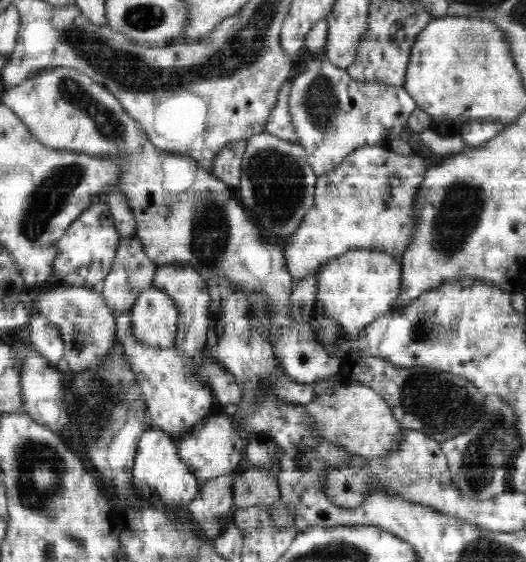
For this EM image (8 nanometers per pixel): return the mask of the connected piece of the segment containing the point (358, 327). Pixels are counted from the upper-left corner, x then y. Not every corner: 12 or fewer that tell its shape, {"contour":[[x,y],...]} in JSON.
{"contour":[[358,248],[312,274],[317,303],[358,339],[395,310],[402,264]]}

